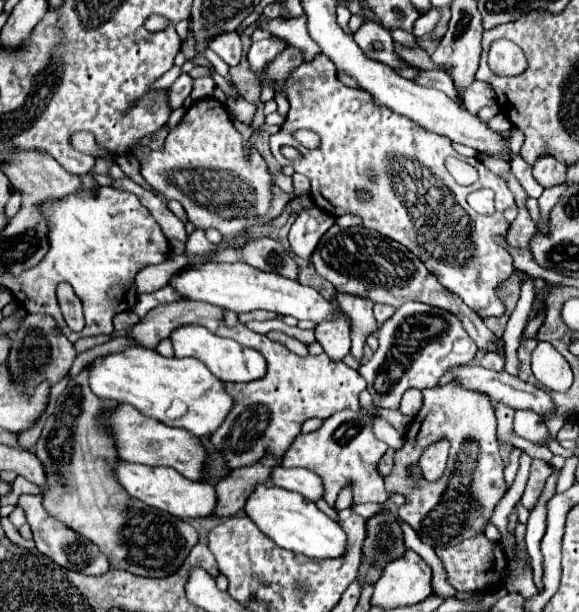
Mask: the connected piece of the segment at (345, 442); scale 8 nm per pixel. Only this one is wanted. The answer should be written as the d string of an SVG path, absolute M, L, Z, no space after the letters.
M342 410L324 420L324 424L310 432L302 434L294 440L288 452L282 458L282 466L302 466L310 468L314 474L322 478L324 486L324 500L334 506L338 494L346 484L350 484L354 502L386 502L388 494L384 490L384 476L378 472L378 462L386 452L386 444L376 440L370 432L370 416L374 412L350 412Z

